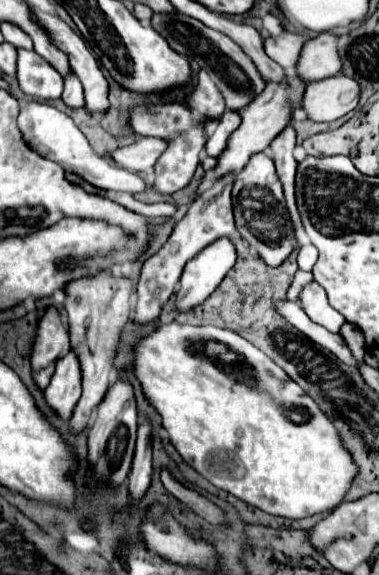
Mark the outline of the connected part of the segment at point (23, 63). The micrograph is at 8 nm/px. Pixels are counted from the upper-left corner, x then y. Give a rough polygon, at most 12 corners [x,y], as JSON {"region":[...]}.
{"region":[[19,48],[16,77],[25,94],[61,98],[63,78],[39,54]]}

